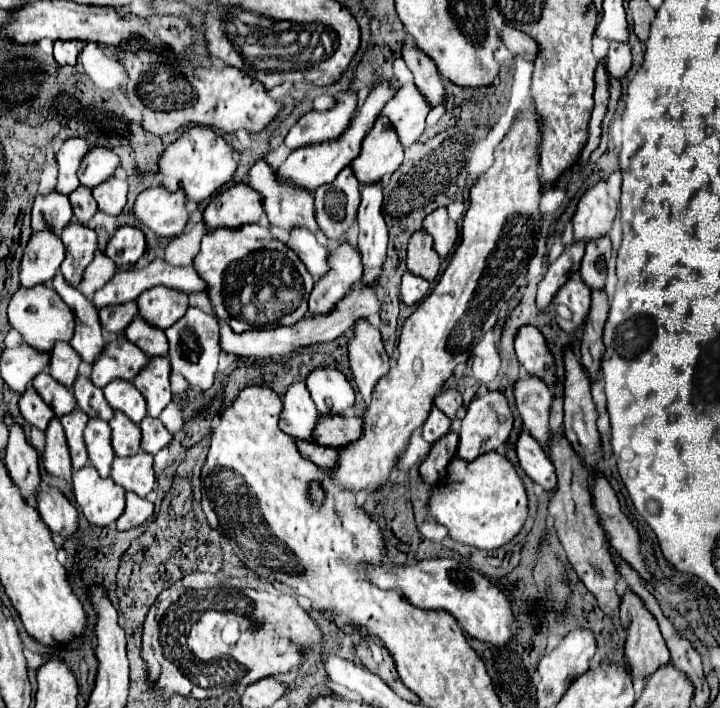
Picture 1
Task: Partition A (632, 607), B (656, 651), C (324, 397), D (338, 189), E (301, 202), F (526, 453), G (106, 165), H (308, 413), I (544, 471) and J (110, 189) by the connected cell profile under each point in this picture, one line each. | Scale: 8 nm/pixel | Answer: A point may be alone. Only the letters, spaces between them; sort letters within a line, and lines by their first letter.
A B
C
D
E
F I
G
H
J

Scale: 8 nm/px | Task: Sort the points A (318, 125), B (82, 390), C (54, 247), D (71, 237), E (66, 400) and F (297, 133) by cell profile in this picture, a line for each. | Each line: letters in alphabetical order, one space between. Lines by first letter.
A F
B
C
D
E

